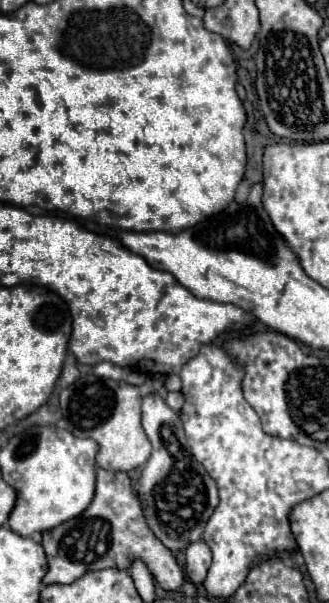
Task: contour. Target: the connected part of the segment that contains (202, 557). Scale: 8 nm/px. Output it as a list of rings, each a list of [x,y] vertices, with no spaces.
[[[203,539],[191,543],[187,547],[187,553],[185,553],[185,567],[187,567],[189,579],[195,585],[203,583],[209,565],[211,565],[211,549],[209,549],[209,545]]]

